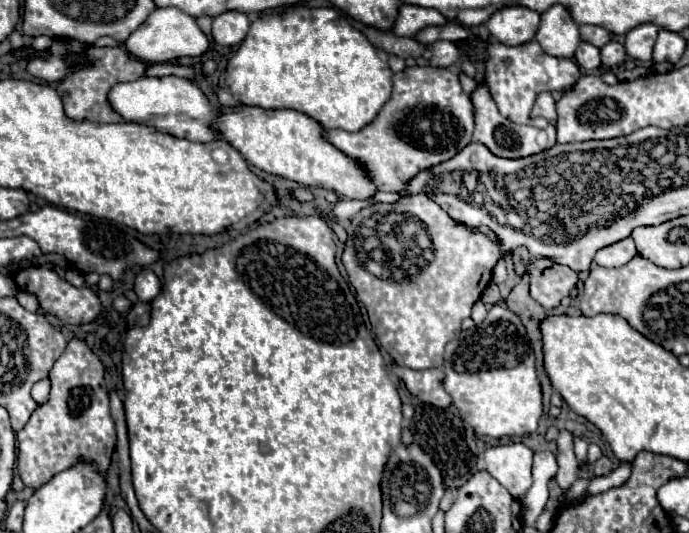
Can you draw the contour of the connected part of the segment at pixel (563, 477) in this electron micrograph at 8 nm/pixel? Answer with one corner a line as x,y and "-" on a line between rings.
561,429
559,437
557,437
557,459
559,459
559,473
557,473
557,485
567,491
573,481
577,479
577,459
573,453
573,435
565,429

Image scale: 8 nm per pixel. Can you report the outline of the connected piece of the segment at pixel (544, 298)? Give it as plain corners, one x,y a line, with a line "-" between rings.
533,259
527,269
531,275
531,297
547,311
557,309
561,299
577,285
577,273
551,259

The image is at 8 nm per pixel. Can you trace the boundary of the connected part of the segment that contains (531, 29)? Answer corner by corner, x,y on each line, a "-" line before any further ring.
503,7
487,21
489,33
503,45
523,45
535,37
539,13
527,7

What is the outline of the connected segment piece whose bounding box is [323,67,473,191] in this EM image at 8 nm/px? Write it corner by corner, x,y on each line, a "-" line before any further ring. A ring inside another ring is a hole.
407,67
393,75
393,93
377,117
361,131
347,133
341,129
325,131
323,137
355,159
377,191
401,191
419,171
435,167
455,157
473,135
473,103
459,85
453,67

